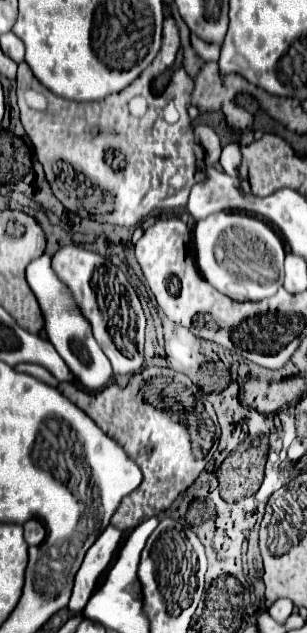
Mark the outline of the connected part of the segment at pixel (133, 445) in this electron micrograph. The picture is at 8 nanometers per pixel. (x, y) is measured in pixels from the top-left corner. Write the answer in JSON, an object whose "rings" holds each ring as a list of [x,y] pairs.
{"rings":[[[134,374],[126,388],[120,388],[118,384],[110,384],[108,388],[100,390],[98,394],[90,394],[88,390],[82,390],[74,382],[62,382],[58,390],[70,398],[78,408],[82,408],[104,432],[112,434],[114,440],[118,440],[128,454],[138,462],[142,468],[144,480],[134,490],[134,494],[126,496],[122,500],[122,506],[116,510],[112,518],[112,526],[120,532],[132,530],[140,524],[140,520],[158,516],[160,512],[168,510],[170,504],[184,494],[200,476],[206,462],[198,462],[192,454],[192,442],[186,426],[178,420],[172,420],[166,412],[156,410],[154,406],[146,404],[142,398],[142,382],[144,374]]]}

